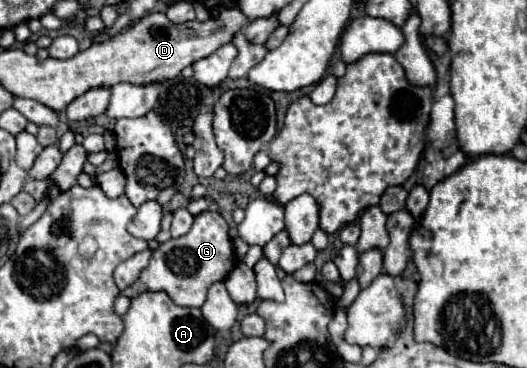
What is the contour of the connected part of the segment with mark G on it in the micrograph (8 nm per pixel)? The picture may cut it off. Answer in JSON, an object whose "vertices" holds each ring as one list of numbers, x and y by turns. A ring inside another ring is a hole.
{"vertices":[[202,212,194,218,194,226,188,234,162,242,150,258,150,264,140,272,140,278,124,288,120,294,126,298,138,296,144,290,164,290,178,306,200,308,206,300,210,284,224,280,234,268,236,256,232,250,232,238,228,234,228,224,218,212]]}

